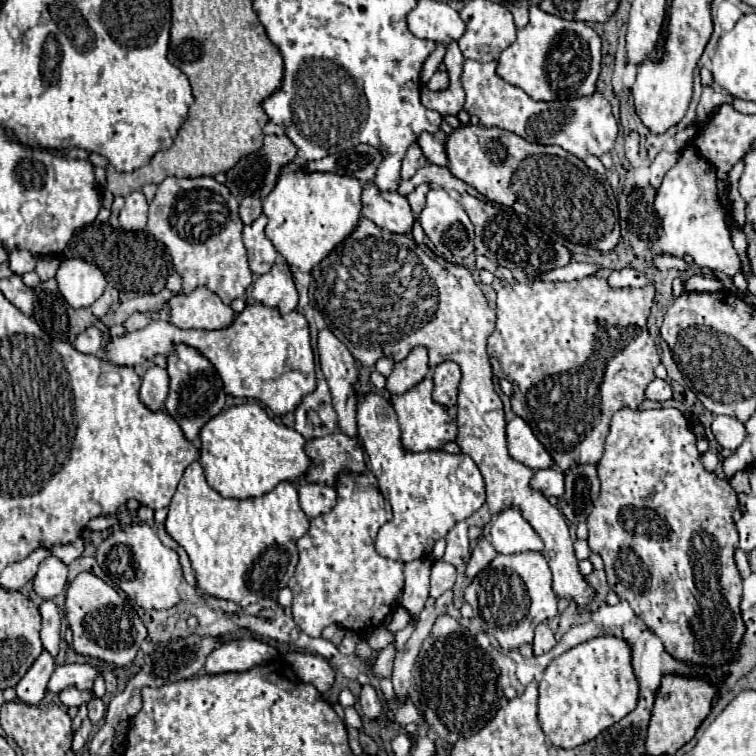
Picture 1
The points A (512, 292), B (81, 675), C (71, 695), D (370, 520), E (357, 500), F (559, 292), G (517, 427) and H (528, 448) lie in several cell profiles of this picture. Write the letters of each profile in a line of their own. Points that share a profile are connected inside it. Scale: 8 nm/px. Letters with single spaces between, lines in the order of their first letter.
A F
B
C
D E
G H

